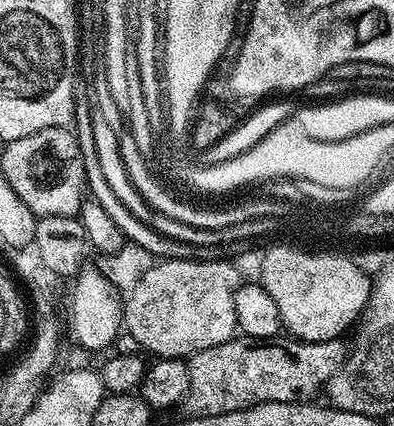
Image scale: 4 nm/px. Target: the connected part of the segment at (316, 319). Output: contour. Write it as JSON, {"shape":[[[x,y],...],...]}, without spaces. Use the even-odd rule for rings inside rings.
{"shape":[[[273,244],[266,249],[263,256],[263,289],[277,302],[277,310],[281,310],[283,328],[294,339],[304,340],[306,344],[316,344],[326,340],[338,340],[343,331],[358,318],[364,315],[371,298],[372,277],[367,277],[364,265],[360,262],[337,260],[334,257],[303,256],[301,252],[287,252],[287,248],[276,248]]]}

